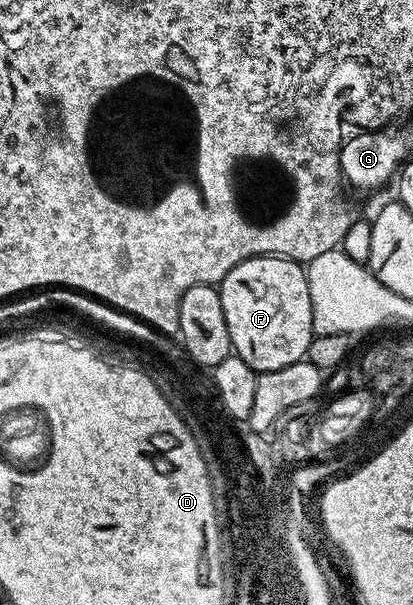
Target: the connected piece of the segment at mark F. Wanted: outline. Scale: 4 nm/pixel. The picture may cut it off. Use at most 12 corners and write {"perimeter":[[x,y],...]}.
{"perimeter":[[251,258],[218,283],[235,357],[286,368],[310,348],[305,267]]}

